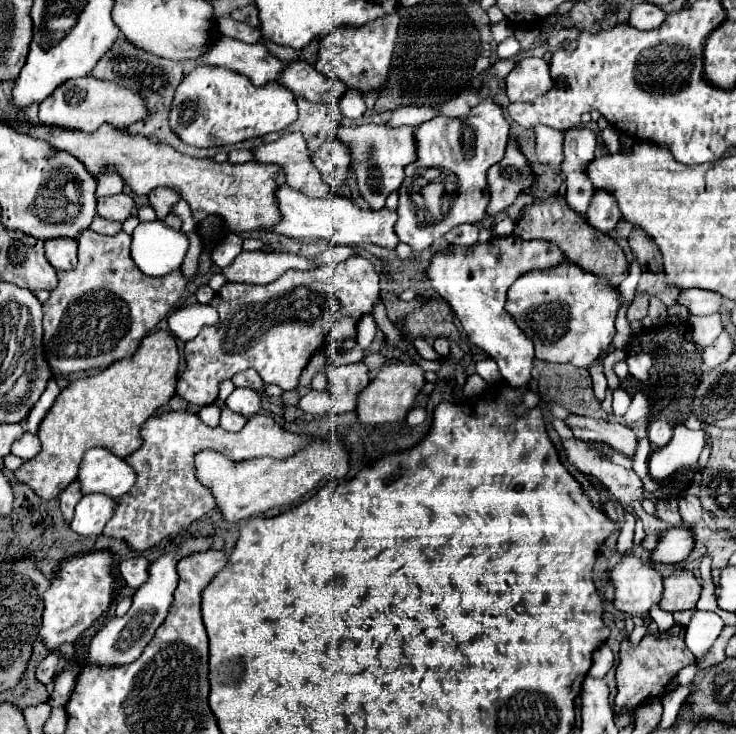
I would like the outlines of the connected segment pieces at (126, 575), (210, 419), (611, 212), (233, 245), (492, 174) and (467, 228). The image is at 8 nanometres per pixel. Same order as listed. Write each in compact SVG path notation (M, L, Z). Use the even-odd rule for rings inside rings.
M137 556L137 558L129 558L129 560L123 560L119 564L119 574L121 578L125 580L127 586L131 588L141 588L147 578L149 578L149 560L143 558L143 556Z
M213 404L203 406L201 412L199 412L199 418L201 418L207 426L211 426L211 428L217 428L217 426L219 426L219 416L221 416L221 412L219 412L219 408L213 406Z
M595 190L587 208L587 222L601 232L609 232L615 228L621 212L617 210L617 200L613 194L605 194L605 190Z
M229 232L229 234L225 236L225 242L221 242L221 244L215 246L211 258L213 258L213 262L215 262L219 268L225 268L225 266L229 266L229 264L239 256L241 250L243 250L243 238L241 238L239 234Z
M513 138L509 140L505 158L489 168L487 182L489 182L487 206L489 216L495 216L509 208L515 202L517 194L521 190L529 190L529 186L533 184L533 172L529 168L529 162L519 152L519 146Z
M463 224L463 226L457 226L455 230L447 232L445 234L445 240L449 244L461 244L461 246L471 246L479 240L479 228L477 224Z

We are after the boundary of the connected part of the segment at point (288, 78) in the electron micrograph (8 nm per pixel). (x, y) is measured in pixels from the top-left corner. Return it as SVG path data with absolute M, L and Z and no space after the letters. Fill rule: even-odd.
M297 60L291 64L285 64L283 72L279 74L279 82L287 86L295 96L307 98L311 102L329 102L335 104L341 94L347 90L343 82L325 78L315 70L311 62Z

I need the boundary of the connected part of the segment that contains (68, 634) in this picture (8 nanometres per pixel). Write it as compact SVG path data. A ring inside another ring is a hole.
M99 550L99 552L75 556L59 568L59 572L51 580L51 586L43 596L45 610L43 610L43 626L39 634L47 644L47 648L57 650L63 642L75 642L79 634L87 630L109 608L113 592L117 588L113 576L113 562L115 560L111 552Z

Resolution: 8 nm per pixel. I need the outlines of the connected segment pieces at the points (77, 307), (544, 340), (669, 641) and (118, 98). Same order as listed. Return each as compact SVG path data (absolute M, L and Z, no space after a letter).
M85 228L81 234L77 234L75 240L79 244L79 262L69 272L57 272L59 284L55 290L51 290L49 300L43 304L43 348L49 368L53 368L53 378L103 370L119 360L131 358L137 352L141 340L165 316L169 316L191 282L183 270L173 270L173 274L165 274L163 278L149 278L147 274L141 274L141 270L133 266L133 258L129 254L131 236L125 232L105 236Z
M563 262L559 266L547 270L531 270L529 274L521 274L517 282L507 290L505 310L515 318L519 328L535 342L535 356L547 362L571 362L573 366L585 368L595 358L599 358L615 336L615 318L621 306L619 290L603 284L597 274L589 274L581 270L573 262Z
M675 624L667 632L657 632L657 634L645 634L639 646L633 646L629 640L621 644L621 662L615 668L615 680L617 680L617 696L613 700L613 710L617 714L623 712L633 712L639 704L647 700L655 700L661 696L671 680L675 678L677 670L681 670L687 664L693 664L695 656L689 652L685 646L685 636L683 628Z
M83 76L83 78L71 78L69 82L63 82L57 86L45 102L39 104L39 122L47 126L63 126L63 128L77 128L83 132L93 132L99 124L109 122L115 128L127 128L129 124L145 118L147 108L143 100L127 90L125 86L113 84L113 82L103 82L93 76Z

